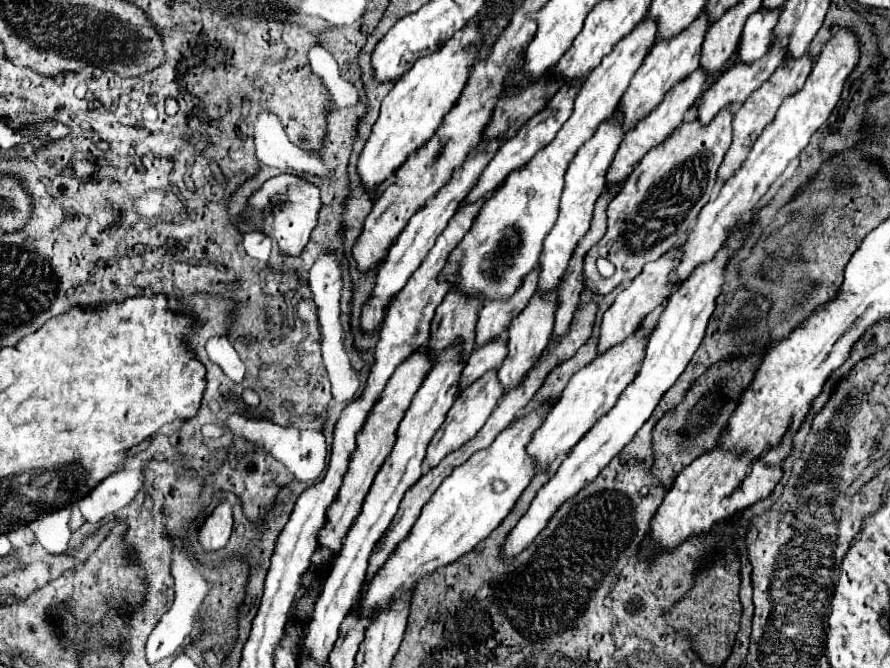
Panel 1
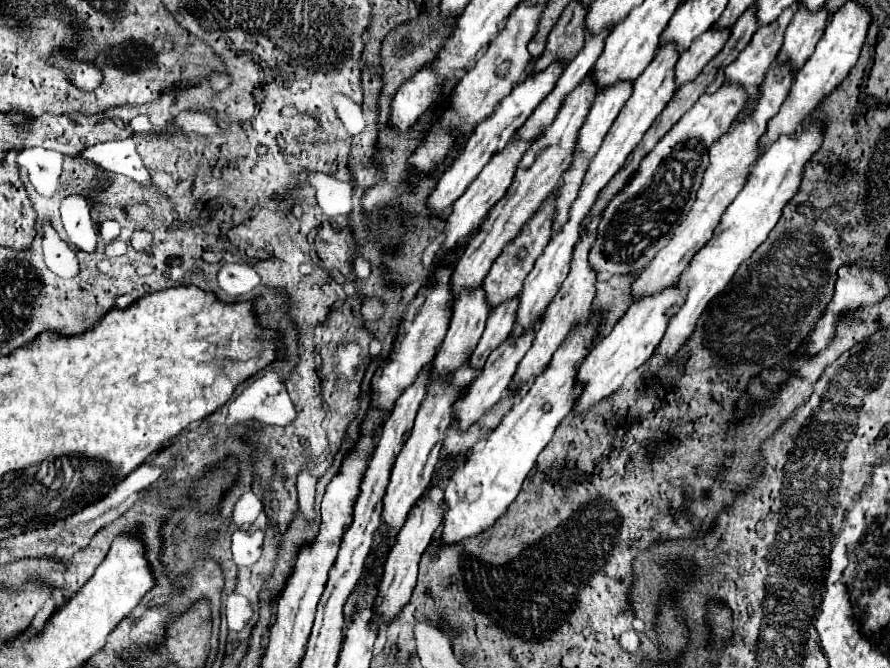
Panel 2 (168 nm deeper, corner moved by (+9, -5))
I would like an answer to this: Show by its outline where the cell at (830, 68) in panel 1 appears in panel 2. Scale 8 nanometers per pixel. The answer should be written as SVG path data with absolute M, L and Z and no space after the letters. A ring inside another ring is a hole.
M847 2L829 22L825 34L821 36L813 56L809 58L809 62L795 74L795 82L789 90L789 96L785 98L781 110L769 120L767 124L767 132L763 134L763 138L759 140L759 154L763 154L781 134L795 134L801 130L803 122L821 106L821 102L845 80L845 76L849 74L849 70L857 64L861 46L865 42L865 34L869 28L871 16L869 12L859 6L857 2Z

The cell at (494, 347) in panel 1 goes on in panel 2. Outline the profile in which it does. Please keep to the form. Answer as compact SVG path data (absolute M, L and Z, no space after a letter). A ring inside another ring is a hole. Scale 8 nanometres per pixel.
M517 298L515 300L509 300L501 306L497 306L489 318L487 318L487 326L485 326L485 332L475 348L475 352L471 354L469 358L469 366L475 368L475 370L481 370L481 366L485 364L487 356L497 348L501 346L501 342L507 340L509 336L509 326L513 326L513 310L517 310Z

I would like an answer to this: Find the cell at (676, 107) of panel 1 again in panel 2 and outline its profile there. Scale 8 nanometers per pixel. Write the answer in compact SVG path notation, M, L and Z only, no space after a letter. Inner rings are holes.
M707 30L697 42L693 42L691 50L685 50L681 58L675 64L675 86L683 86L687 82L693 82L701 70L713 60L713 56L721 50L725 44L725 38L729 38L729 30Z

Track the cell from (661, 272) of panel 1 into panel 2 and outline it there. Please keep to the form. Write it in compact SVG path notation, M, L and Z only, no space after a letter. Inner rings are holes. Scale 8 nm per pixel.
M773 66L767 72L767 78L763 80L763 86L759 86L761 90L761 102L757 102L757 110L753 112L753 118L747 118L745 122L739 122L735 126L735 130L723 134L715 146L711 146L711 164L705 172L703 184L697 192L697 200L693 204L693 208L689 210L687 218L681 222L681 226L677 226L677 230L673 232L671 242L657 252L657 256L653 258L653 262L637 276L637 280L631 284L631 304L653 296L661 290L665 290L667 286L671 286L673 282L679 280L681 272L689 266L693 254L697 254L697 250L701 250L701 246L705 246L705 242L711 238L721 214L725 212L725 208L733 202L733 198L741 192L755 160L757 160L757 142L759 138L765 134L767 130L767 122L779 112L783 100L789 94L793 82L793 74L785 74L785 70L779 70L777 74L773 74Z

